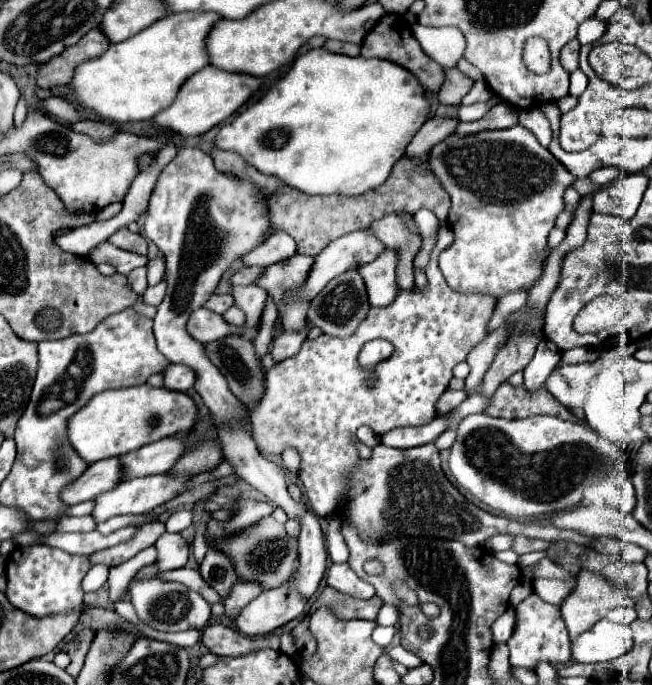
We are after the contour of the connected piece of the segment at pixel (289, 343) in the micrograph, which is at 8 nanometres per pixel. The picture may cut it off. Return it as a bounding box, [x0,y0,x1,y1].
[273,324,309,358]

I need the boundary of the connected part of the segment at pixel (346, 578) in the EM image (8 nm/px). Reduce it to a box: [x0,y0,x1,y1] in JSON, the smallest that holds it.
[327,564,375,600]

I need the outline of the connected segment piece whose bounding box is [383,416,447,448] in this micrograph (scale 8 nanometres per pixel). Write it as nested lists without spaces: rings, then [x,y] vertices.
[[[437,416],[433,422],[419,428],[397,428],[383,434],[383,444],[391,448],[415,448],[433,442],[443,430],[447,430],[447,420]]]

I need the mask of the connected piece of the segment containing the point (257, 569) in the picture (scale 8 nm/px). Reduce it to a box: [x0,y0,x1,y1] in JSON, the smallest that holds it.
[213,516,297,590]

